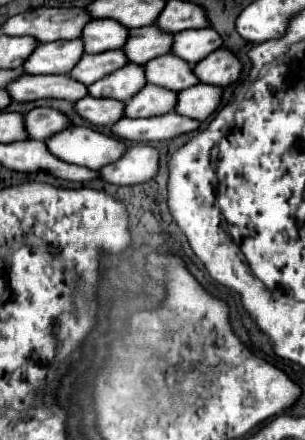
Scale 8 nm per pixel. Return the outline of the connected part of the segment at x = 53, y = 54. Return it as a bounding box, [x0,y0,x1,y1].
[24,39,84,75]

